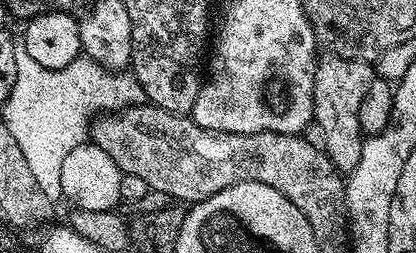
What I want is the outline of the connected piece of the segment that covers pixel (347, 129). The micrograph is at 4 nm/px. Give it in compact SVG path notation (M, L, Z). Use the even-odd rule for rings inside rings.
M327 56L324 59L324 62L322 59L315 67L315 79L313 80L313 122L321 132L321 138L323 140L323 142L321 141L321 146L327 158L334 164L339 173L348 174L360 162L361 148L365 141L360 128L361 100L365 100L365 92L369 92L369 84L377 75L372 63L369 62L337 58L334 56Z

